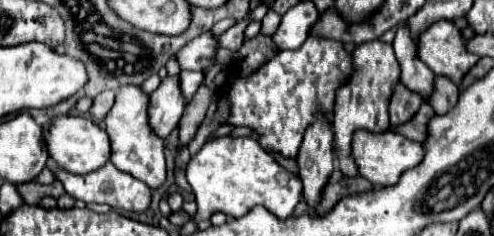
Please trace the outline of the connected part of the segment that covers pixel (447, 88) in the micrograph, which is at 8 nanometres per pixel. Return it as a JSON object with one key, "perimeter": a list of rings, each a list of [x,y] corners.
{"perimeter":[[[436,77],[434,97],[430,97],[430,105],[438,115],[444,115],[458,103],[458,95],[460,95],[460,89],[454,83],[450,83],[446,77]]]}

